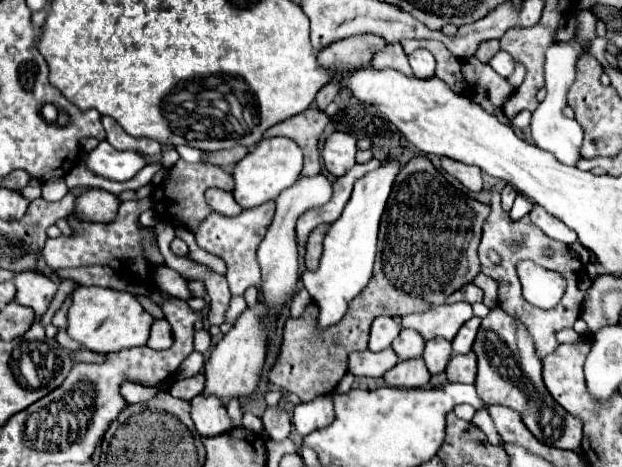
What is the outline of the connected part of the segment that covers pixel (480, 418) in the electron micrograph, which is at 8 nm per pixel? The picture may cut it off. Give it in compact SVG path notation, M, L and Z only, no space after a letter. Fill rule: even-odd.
M478 410L476 414L474 414L474 418L472 418L472 422L486 434L486 438L488 438L488 442L490 444L496 444L496 446L502 446L502 438L500 438L500 434L496 432L496 428L494 428L494 422L492 422L492 418L490 418L490 414L488 414L488 410Z

